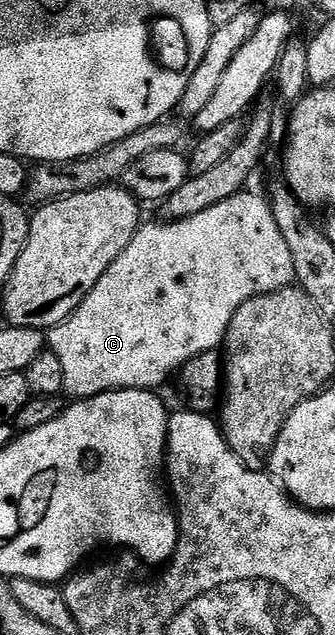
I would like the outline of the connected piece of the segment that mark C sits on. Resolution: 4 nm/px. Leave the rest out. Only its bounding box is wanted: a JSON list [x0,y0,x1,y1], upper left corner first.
[48,193,295,400]

